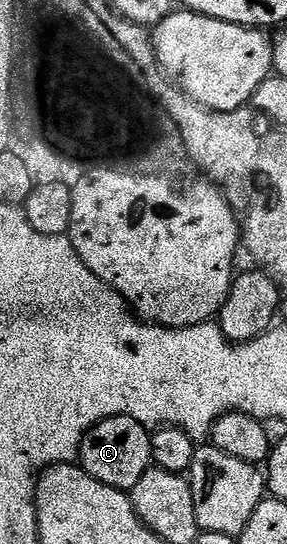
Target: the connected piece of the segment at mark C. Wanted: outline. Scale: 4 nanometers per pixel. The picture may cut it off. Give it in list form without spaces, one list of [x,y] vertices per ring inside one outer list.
[[[112,417],[99,422],[85,433],[79,464],[91,476],[99,479],[99,483],[131,491],[135,483],[139,483],[139,479],[143,479],[145,472],[150,469],[152,460],[150,430],[130,417]]]

